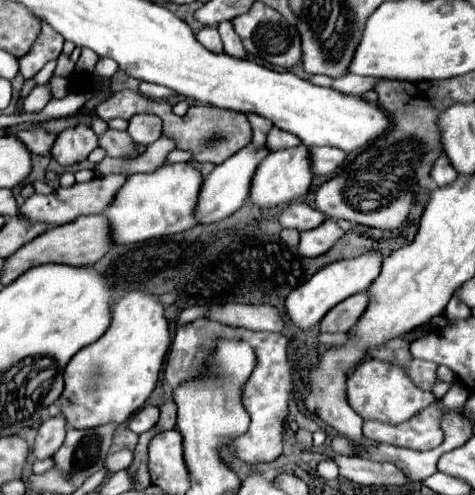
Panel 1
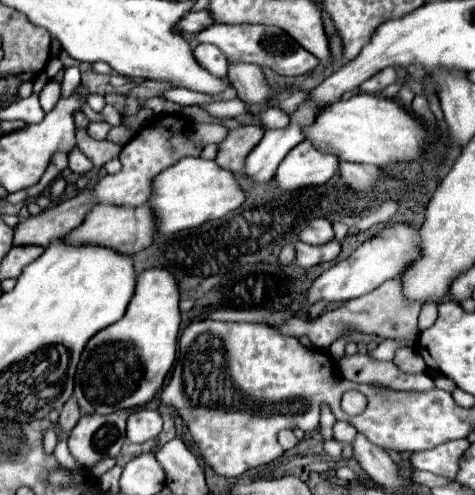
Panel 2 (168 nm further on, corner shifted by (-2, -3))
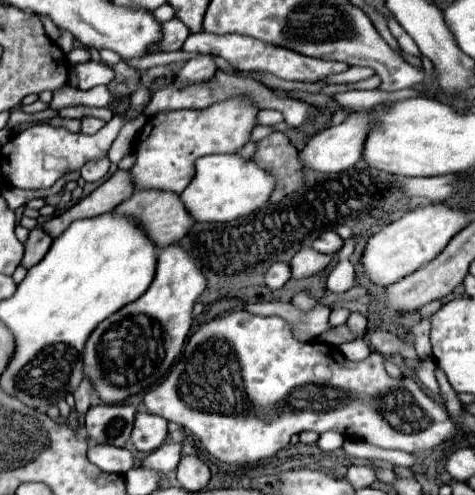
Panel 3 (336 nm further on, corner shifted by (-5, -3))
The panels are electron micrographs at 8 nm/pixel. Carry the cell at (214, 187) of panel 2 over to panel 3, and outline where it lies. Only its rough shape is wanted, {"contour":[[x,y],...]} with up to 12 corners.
{"contour":[[212,154],[180,198],[198,222],[266,204],[276,176],[250,158]]}

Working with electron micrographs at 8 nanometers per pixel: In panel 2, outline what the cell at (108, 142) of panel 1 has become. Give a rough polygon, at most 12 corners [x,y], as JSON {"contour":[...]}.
{"contour":[[91,122],[87,128],[95,140],[105,140],[111,126],[107,122]]}

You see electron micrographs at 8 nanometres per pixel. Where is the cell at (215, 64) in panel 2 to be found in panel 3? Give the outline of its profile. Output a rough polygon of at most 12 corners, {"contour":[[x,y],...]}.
{"contour":[[214,56],[188,60],[174,80],[206,82],[216,74]]}

